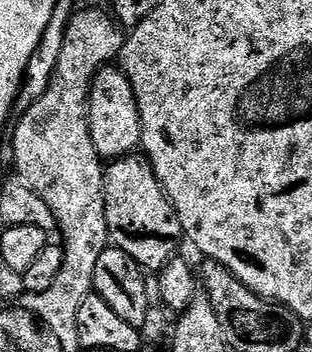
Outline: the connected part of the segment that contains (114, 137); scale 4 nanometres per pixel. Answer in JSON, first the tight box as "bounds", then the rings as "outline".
{"bounds":[87,66,143,161],"outline":[[[104,66],[93,78],[87,103],[87,120],[91,123],[89,134],[93,138],[93,146],[104,161],[130,156],[142,145],[143,127],[139,121],[137,98],[122,67]]]}

